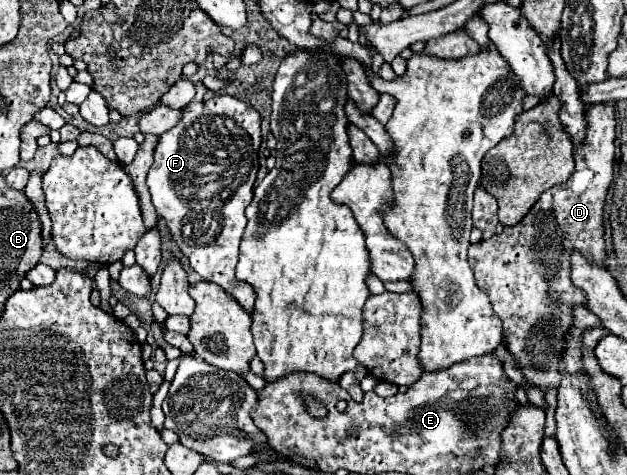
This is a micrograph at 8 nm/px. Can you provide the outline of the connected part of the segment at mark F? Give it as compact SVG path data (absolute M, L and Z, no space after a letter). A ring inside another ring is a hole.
M216 95L216 97L212 97L212 99L208 101L191 101L183 108L182 121L180 121L176 127L172 127L170 131L166 131L166 133L160 135L158 145L156 145L156 151L154 151L154 163L152 163L150 171L148 171L148 189L150 189L150 193L152 193L152 203L154 203L156 211L158 211L158 217L162 217L162 219L166 221L166 225L168 225L168 229L170 229L170 233L172 233L172 239L176 241L176 245L180 247L180 251L188 257L190 267L192 267L204 281L210 281L210 283L216 283L216 285L224 287L248 313L254 311L254 291L252 291L250 285L246 285L244 281L238 281L238 279L236 279L234 267L236 267L236 261L238 261L240 237L242 237L242 233L244 233L244 229L246 229L246 223L248 223L248 221L246 221L246 215L244 215L244 209L246 209L248 203L252 201L252 189L254 189L254 181L256 181L256 173L258 173L258 149L260 149L260 143L262 143L262 135L260 135L260 113L258 113L254 107L250 107L248 103L244 103L244 101L240 101L240 99L234 99L234 97L230 97L230 95ZM210 115L212 115L212 129L206 131L206 133L204 133L204 131L202 131L202 133L192 133L196 127L200 127L200 125L192 125L192 123L202 117L202 123L206 121L206 125L208 125L208 117L210 117Z

